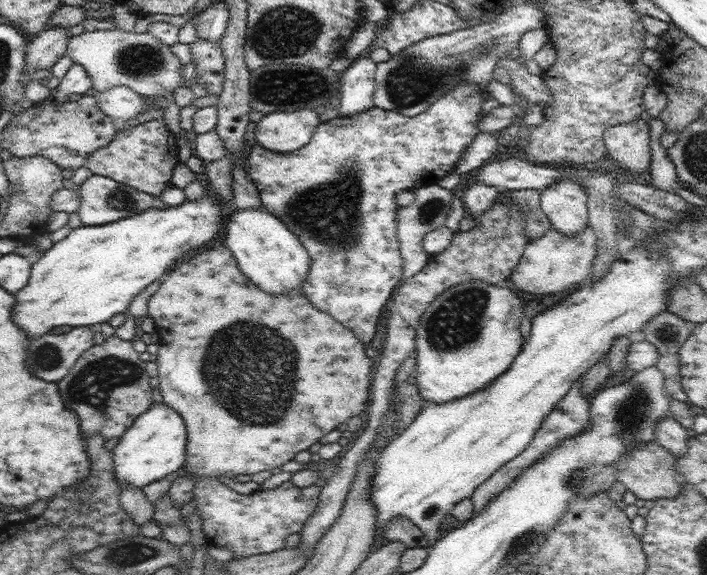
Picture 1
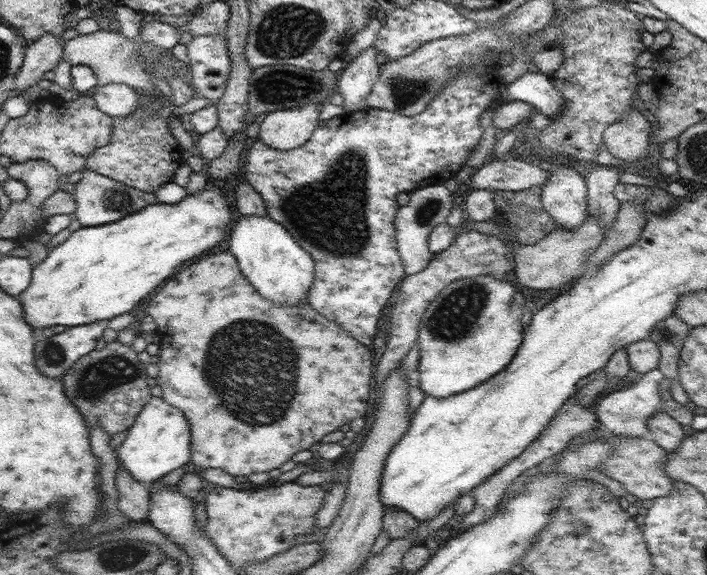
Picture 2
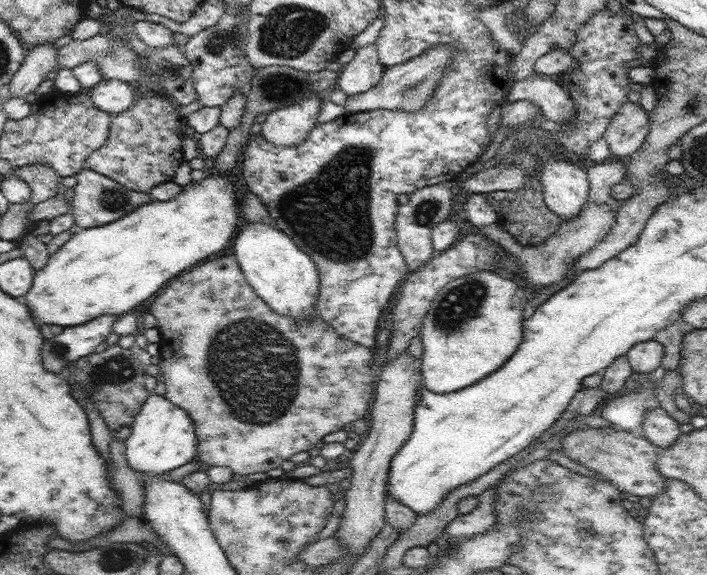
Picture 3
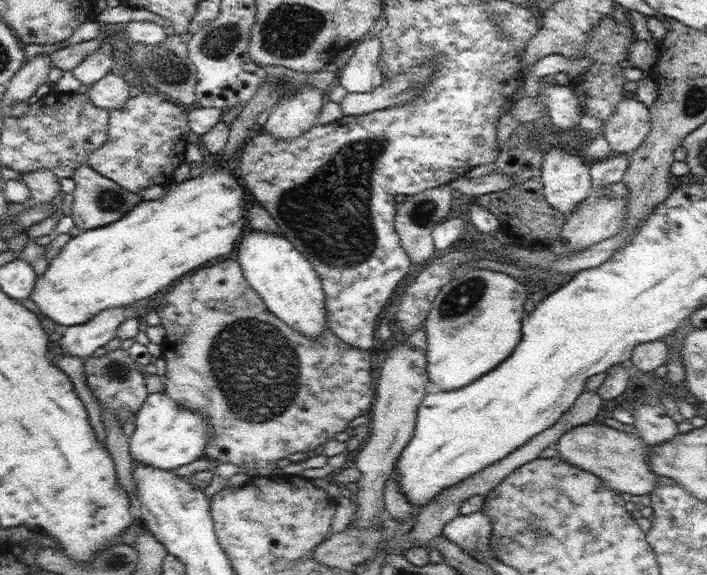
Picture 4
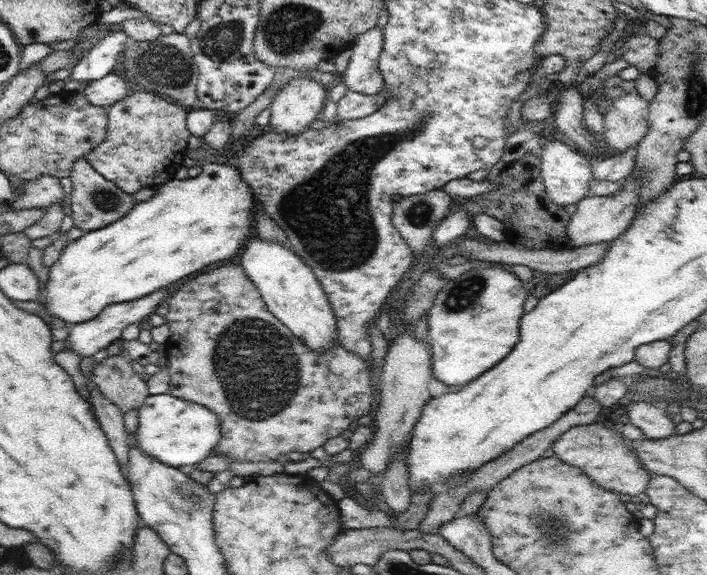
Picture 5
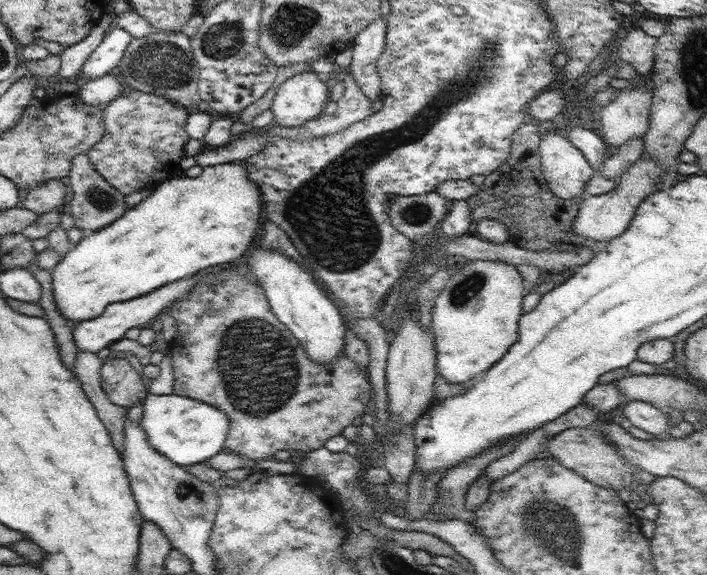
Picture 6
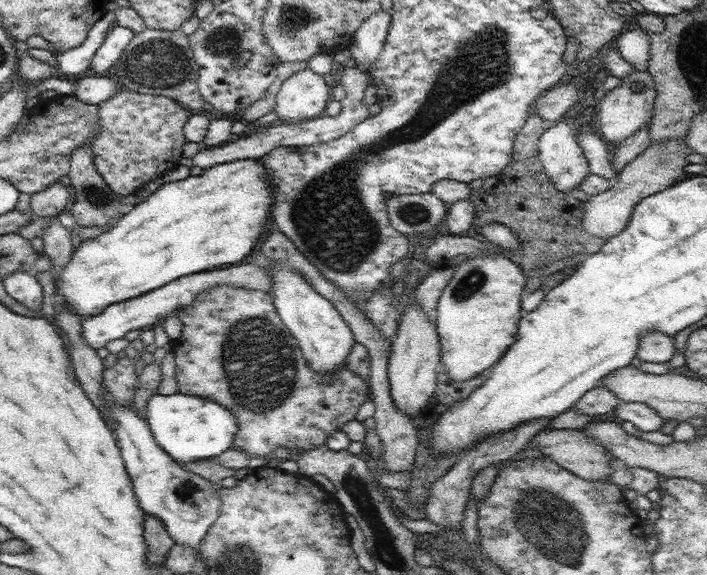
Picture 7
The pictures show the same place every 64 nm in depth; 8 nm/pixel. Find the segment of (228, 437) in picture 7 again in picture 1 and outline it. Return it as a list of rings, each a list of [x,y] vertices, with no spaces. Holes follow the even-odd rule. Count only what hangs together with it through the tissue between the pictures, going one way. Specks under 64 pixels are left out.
[[[153,402],[146,412],[143,412],[134,424],[120,437],[114,452],[114,478],[120,488],[126,484],[134,484],[136,488],[144,488],[151,482],[156,482],[179,471],[186,462],[185,422],[174,410],[164,402]]]

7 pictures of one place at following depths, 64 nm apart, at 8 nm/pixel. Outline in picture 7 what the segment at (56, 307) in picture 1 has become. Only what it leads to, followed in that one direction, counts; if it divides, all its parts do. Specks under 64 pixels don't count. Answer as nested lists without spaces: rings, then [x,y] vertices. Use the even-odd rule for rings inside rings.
[[[245,159],[218,164],[204,169],[200,176],[168,181],[147,199],[140,201],[127,214],[114,221],[114,226],[93,240],[76,248],[64,271],[58,275],[58,294],[83,318],[100,314],[107,306],[121,303],[160,288],[180,276],[202,272],[222,264],[240,262],[250,254],[260,232],[266,226],[272,204],[272,184],[259,160]]]

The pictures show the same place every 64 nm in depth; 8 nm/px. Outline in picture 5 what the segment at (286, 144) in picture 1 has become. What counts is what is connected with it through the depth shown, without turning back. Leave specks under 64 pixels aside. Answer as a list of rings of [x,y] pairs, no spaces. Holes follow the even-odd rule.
[[[311,76],[292,80],[272,102],[270,107],[272,116],[267,129],[276,133],[285,133],[286,135],[301,134],[319,119],[320,113],[329,99],[327,91],[322,84],[319,84]]]

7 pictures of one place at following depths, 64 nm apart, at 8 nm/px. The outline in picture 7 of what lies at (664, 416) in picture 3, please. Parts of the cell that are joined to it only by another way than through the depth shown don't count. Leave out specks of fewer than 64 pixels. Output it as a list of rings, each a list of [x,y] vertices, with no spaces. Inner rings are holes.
[[[621,401],[615,412],[622,420],[632,422],[636,428],[644,432],[661,431],[662,424],[666,421],[654,408],[641,402]]]

